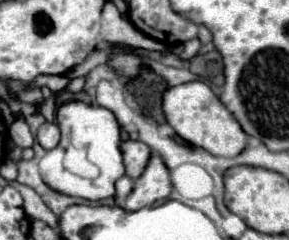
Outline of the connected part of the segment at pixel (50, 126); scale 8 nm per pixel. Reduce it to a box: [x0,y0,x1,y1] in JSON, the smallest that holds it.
[37,123,59,149]

